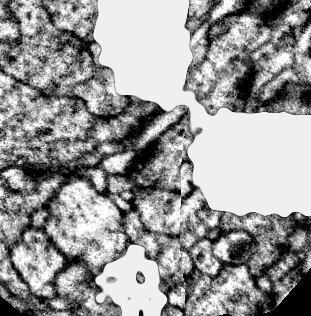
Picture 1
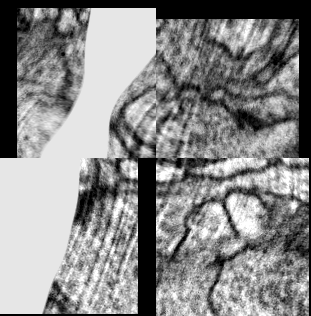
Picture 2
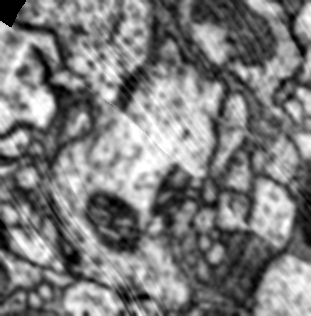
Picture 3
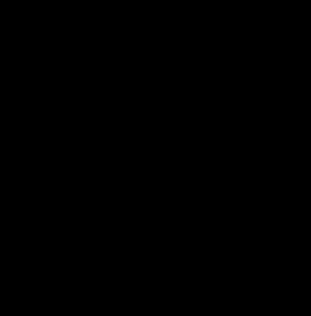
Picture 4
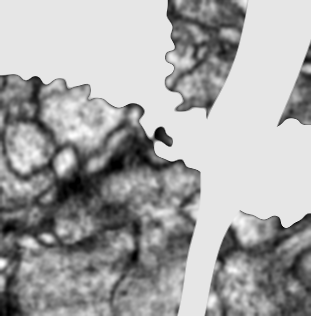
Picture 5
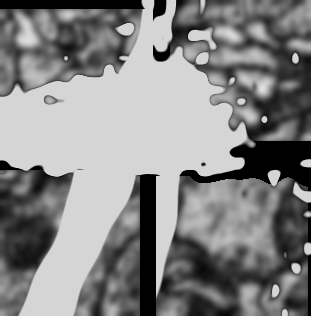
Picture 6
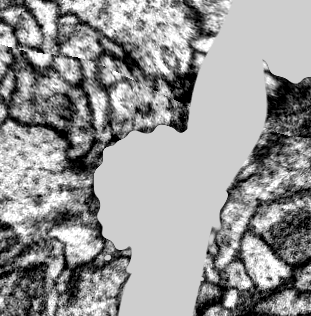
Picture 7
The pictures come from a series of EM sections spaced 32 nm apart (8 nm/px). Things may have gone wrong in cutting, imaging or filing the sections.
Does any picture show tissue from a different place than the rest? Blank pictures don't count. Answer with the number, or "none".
3

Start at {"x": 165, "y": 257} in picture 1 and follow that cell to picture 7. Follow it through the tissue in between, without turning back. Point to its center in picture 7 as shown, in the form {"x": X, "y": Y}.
{"x": 74, "y": 40}

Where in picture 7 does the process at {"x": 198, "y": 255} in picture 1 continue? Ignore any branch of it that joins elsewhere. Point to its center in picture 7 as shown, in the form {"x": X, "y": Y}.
{"x": 27, "y": 28}

